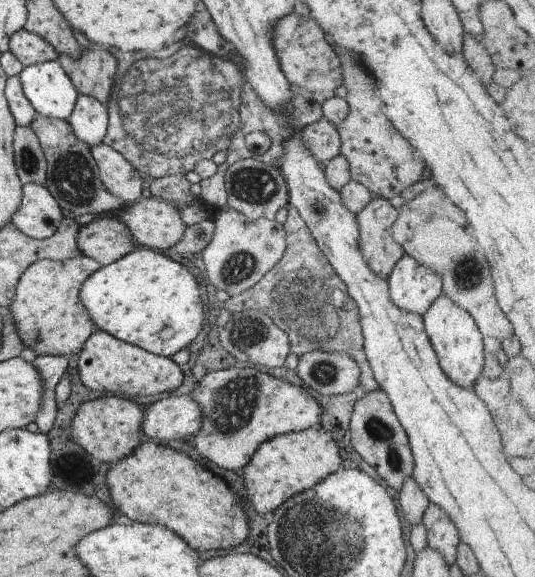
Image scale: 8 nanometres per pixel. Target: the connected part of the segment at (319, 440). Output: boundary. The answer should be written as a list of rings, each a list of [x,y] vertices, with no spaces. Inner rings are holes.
[[[319,424],[301,431],[277,435],[263,442],[251,461],[240,471],[249,503],[257,513],[274,512],[294,495],[303,493],[341,467],[341,457],[333,437]]]

